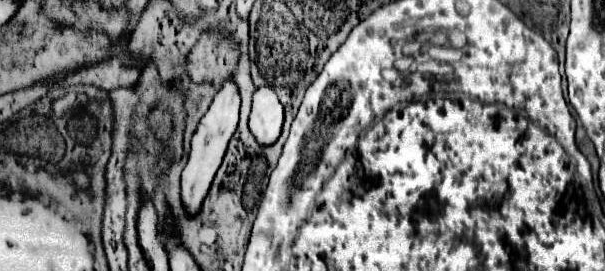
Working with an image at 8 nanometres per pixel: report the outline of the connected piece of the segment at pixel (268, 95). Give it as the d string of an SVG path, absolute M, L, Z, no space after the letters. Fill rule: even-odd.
M263 85L253 93L253 107L249 115L249 129L261 145L271 145L277 141L283 125L283 105L277 93Z

